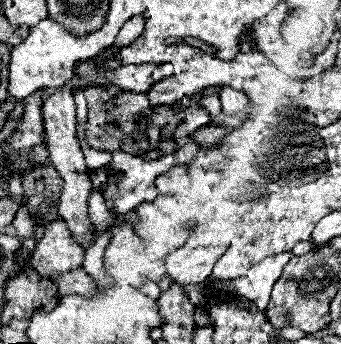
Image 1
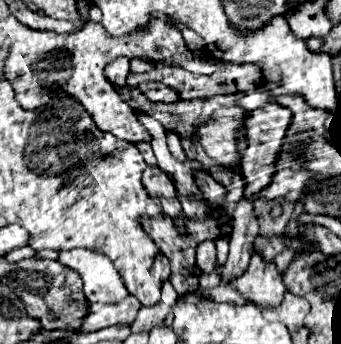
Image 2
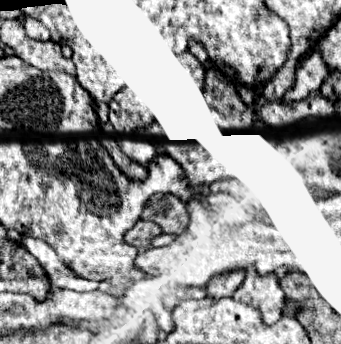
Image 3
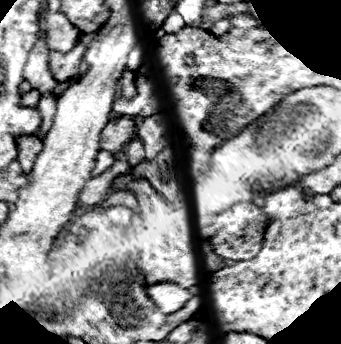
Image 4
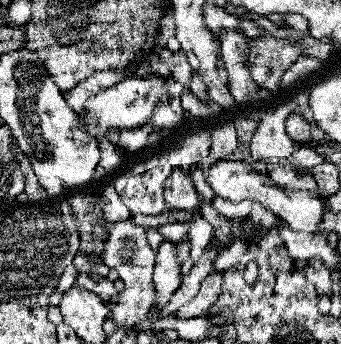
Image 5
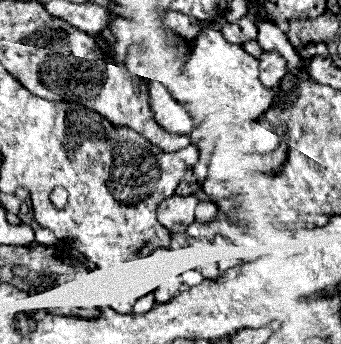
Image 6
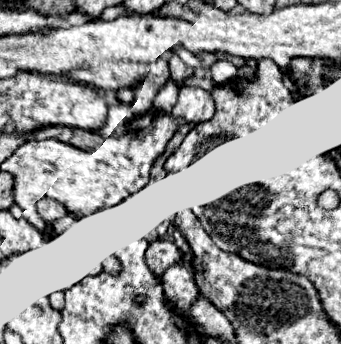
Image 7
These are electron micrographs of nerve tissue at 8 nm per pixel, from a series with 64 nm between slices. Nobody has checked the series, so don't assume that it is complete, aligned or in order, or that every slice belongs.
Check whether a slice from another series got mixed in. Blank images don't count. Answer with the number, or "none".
5

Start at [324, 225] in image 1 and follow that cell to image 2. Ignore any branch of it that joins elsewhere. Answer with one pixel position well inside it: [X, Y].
[11, 238]

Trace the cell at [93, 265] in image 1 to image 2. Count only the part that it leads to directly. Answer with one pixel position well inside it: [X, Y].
[223, 246]

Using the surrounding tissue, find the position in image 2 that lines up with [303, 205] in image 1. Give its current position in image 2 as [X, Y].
[49, 209]

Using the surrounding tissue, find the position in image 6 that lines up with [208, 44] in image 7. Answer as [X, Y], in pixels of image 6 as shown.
[184, 300]

